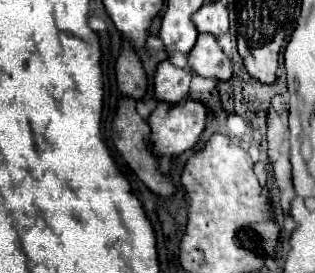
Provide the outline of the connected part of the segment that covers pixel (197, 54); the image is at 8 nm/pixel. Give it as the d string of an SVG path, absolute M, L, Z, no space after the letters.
M199 34L197 44L189 52L189 66L195 74L203 78L217 78L217 80L229 80L233 70L229 58L223 54L217 38L213 34Z

